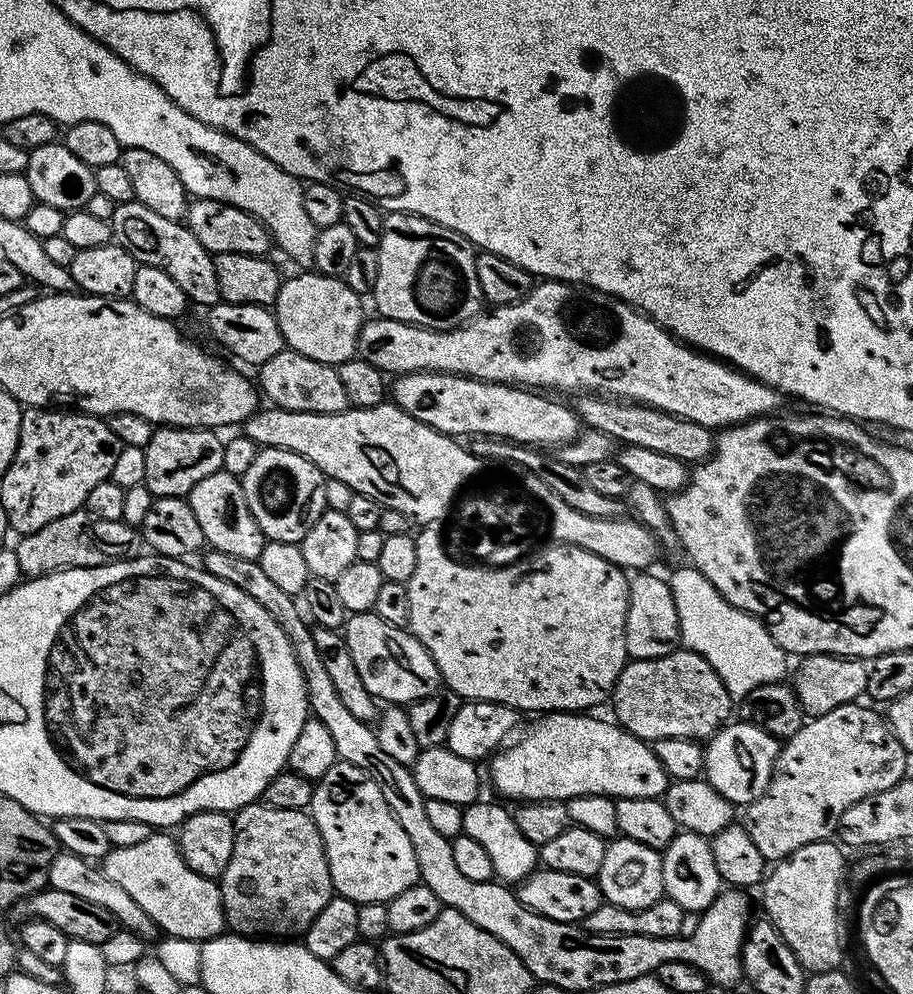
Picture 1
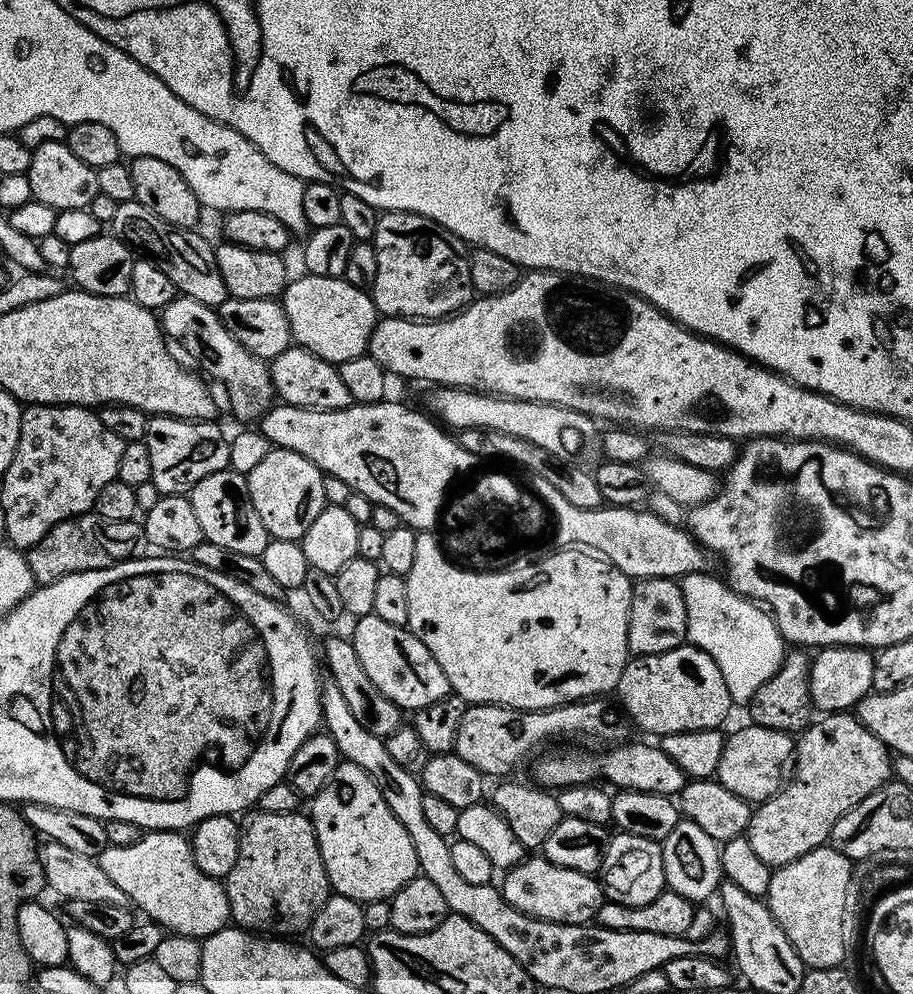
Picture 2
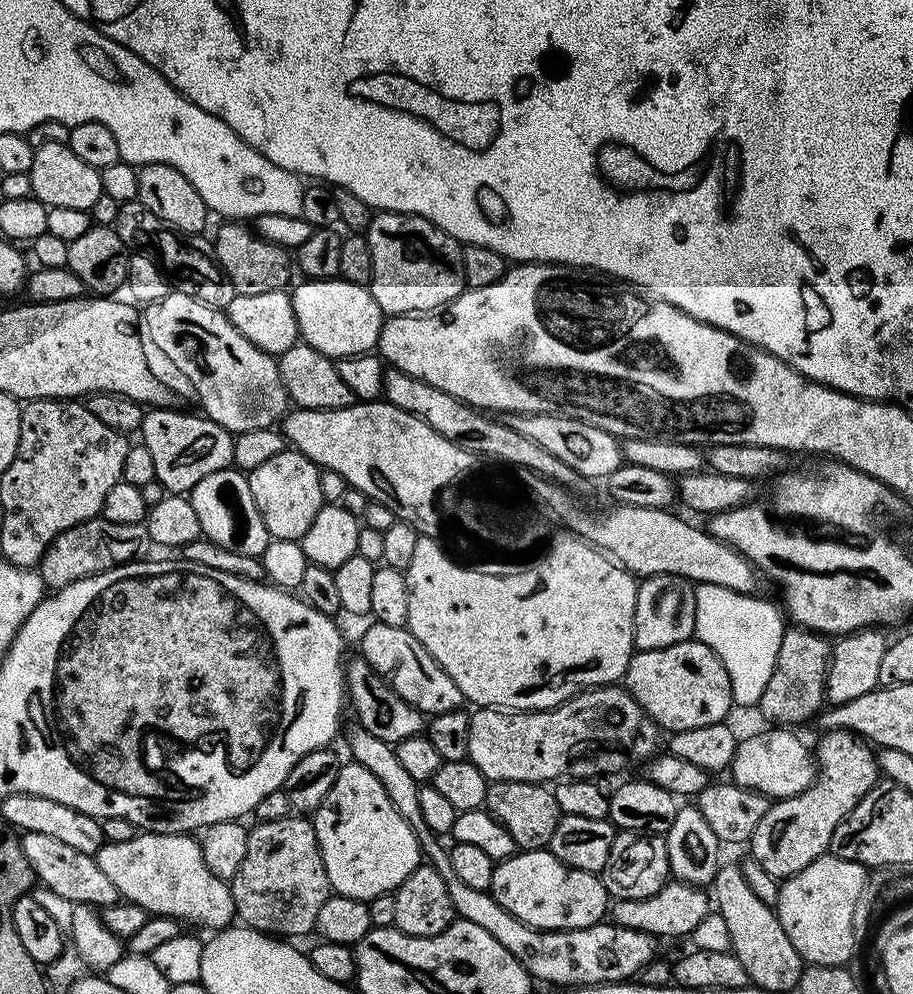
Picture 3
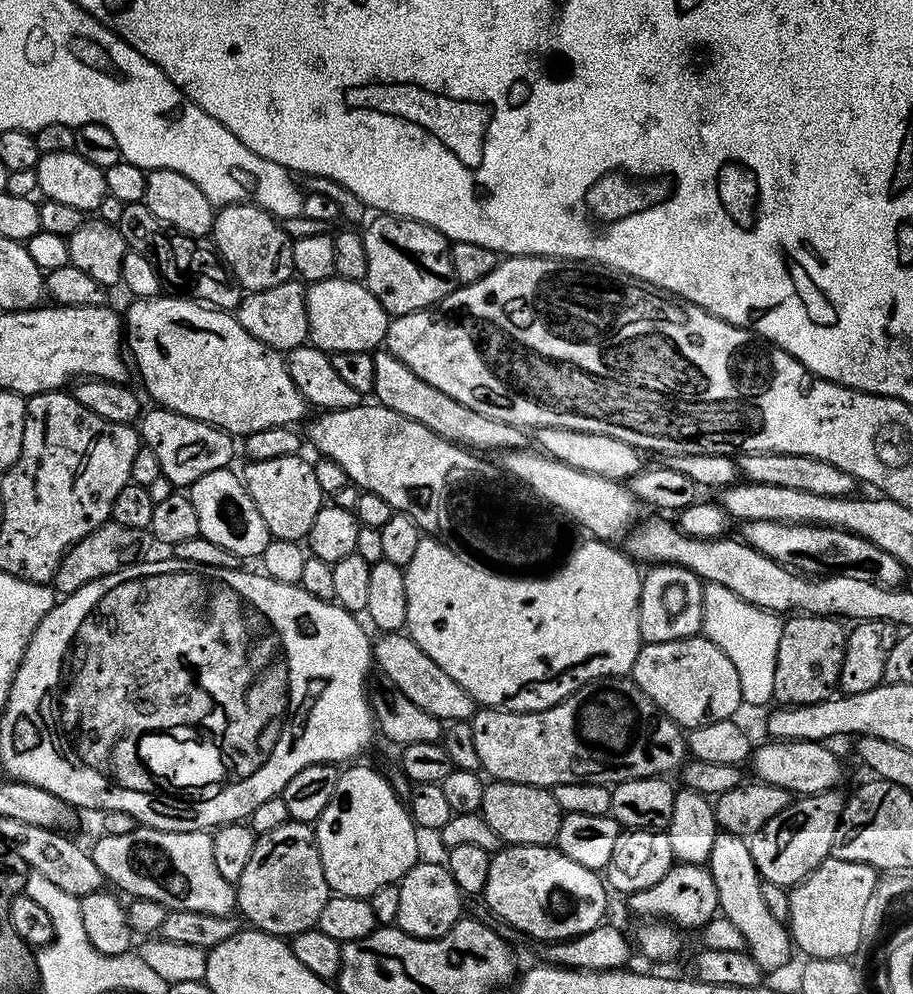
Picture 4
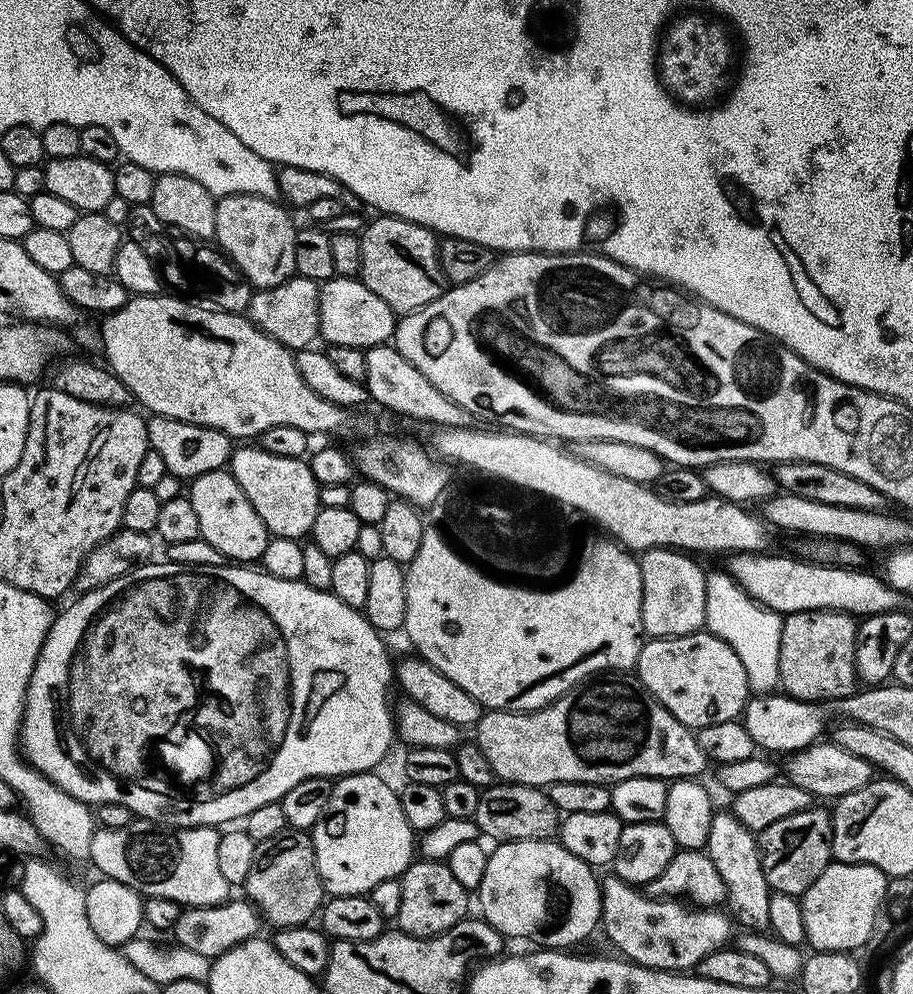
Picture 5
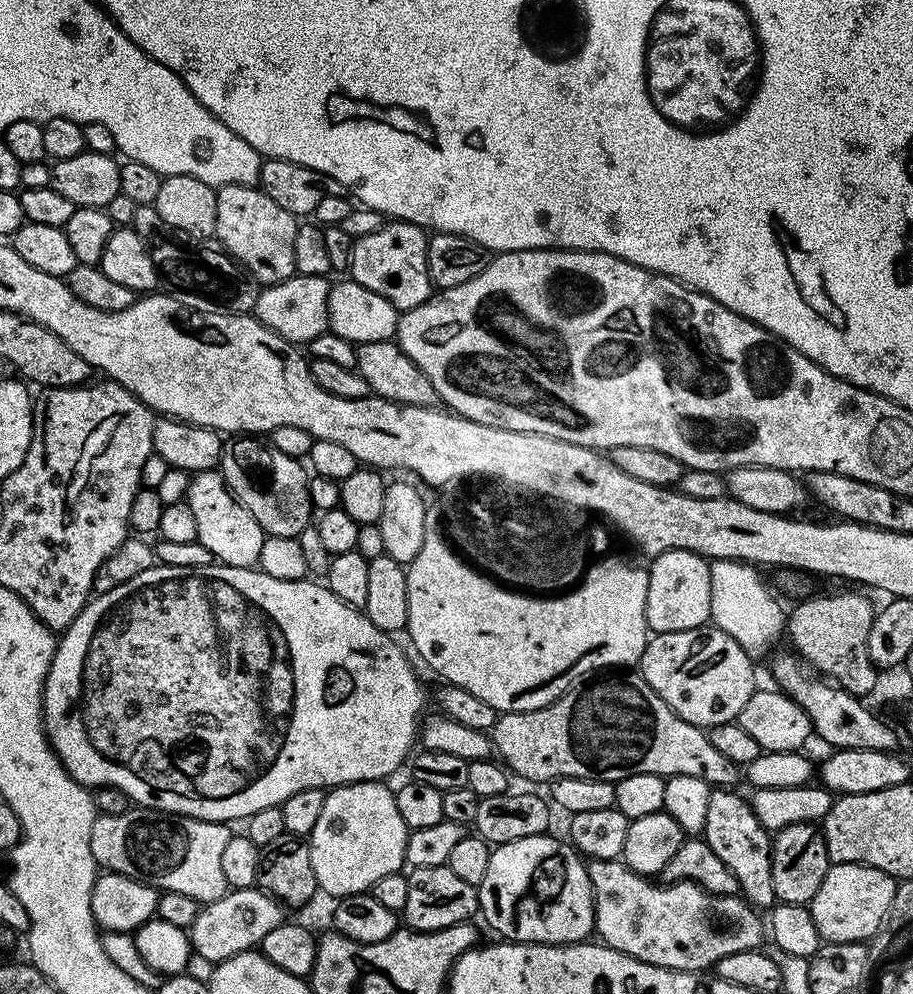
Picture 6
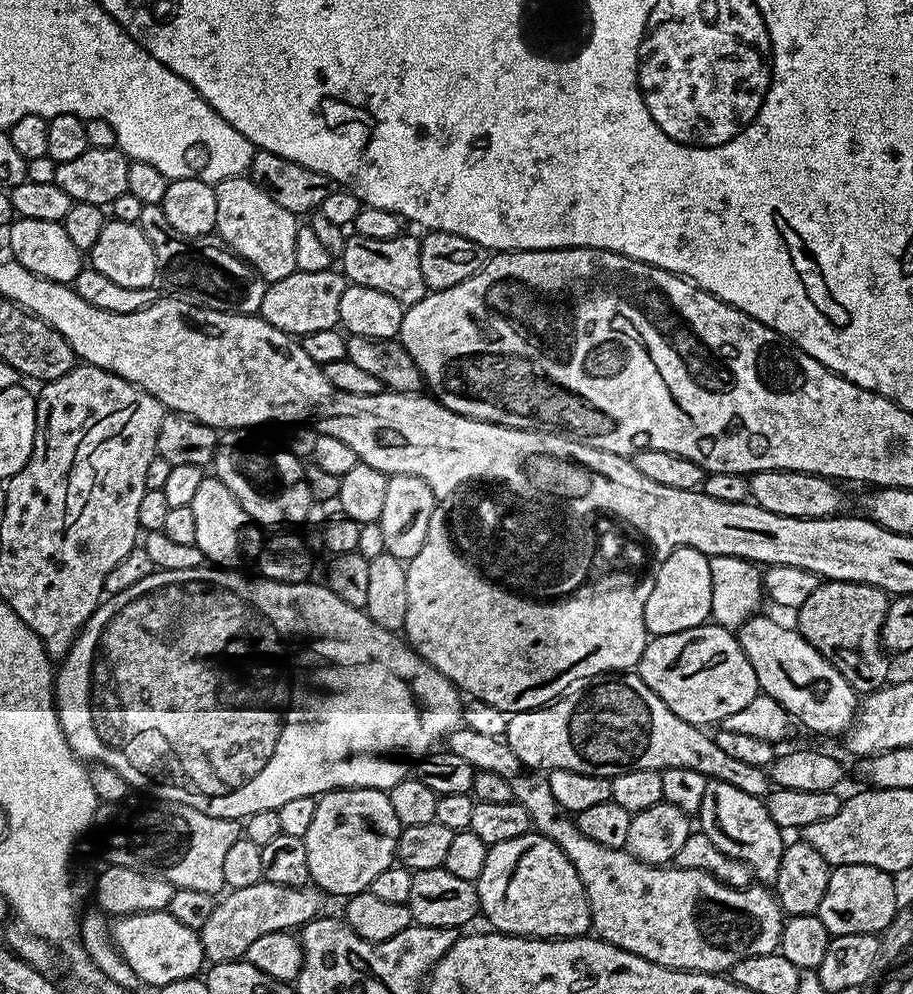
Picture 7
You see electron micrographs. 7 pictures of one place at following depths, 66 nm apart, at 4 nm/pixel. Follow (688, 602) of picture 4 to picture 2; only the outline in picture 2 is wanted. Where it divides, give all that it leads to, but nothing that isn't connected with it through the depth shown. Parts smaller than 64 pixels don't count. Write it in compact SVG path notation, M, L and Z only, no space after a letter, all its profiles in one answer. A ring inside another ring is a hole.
M663 576L636 580L632 585L630 622L628 623L628 651L632 656L662 654L679 648L688 639L686 602L675 579Z

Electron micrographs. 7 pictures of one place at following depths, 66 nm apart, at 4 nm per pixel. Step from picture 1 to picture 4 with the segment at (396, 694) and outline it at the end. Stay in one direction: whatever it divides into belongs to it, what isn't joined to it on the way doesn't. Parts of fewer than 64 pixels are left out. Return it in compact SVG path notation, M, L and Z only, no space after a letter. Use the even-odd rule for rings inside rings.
M390 632L379 637L374 644L374 664L377 669L381 668L383 679L394 682L410 702L422 706L426 714L434 714L441 722L454 720L471 721L474 713L478 711L478 705L434 658L430 658L412 640L412 637L400 632Z

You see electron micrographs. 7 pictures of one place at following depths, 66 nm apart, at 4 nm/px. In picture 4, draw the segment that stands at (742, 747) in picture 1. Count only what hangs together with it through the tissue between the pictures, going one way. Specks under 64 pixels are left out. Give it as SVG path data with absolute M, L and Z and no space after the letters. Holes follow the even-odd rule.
M775 738L767 741L769 744L755 745L750 757L750 765L756 771L755 779L765 784L782 786L782 790L800 796L812 796L816 792L826 792L837 787L836 783L840 780L840 760L828 749L827 743L819 740L778 740Z

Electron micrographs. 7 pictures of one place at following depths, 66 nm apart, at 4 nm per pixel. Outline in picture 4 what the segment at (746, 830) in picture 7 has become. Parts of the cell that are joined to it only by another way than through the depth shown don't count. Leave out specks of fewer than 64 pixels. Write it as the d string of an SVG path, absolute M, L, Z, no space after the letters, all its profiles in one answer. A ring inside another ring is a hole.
M723 830L717 831L714 850L710 850L706 867L714 878L714 886L718 886L720 912L734 922L743 947L752 955L754 962L758 962L765 973L772 974L775 968L782 967L791 958L794 945L785 921L774 918L762 899L760 871L754 866L748 840Z

